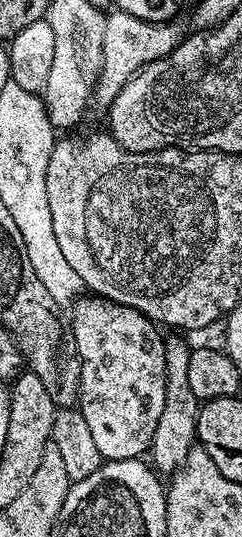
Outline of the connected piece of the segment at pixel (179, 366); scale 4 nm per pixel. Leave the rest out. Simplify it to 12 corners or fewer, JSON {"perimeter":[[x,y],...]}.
{"perimeter":[[165,338],[164,411],[148,450],[172,475],[198,436],[200,402],[188,383],[191,346]]}

